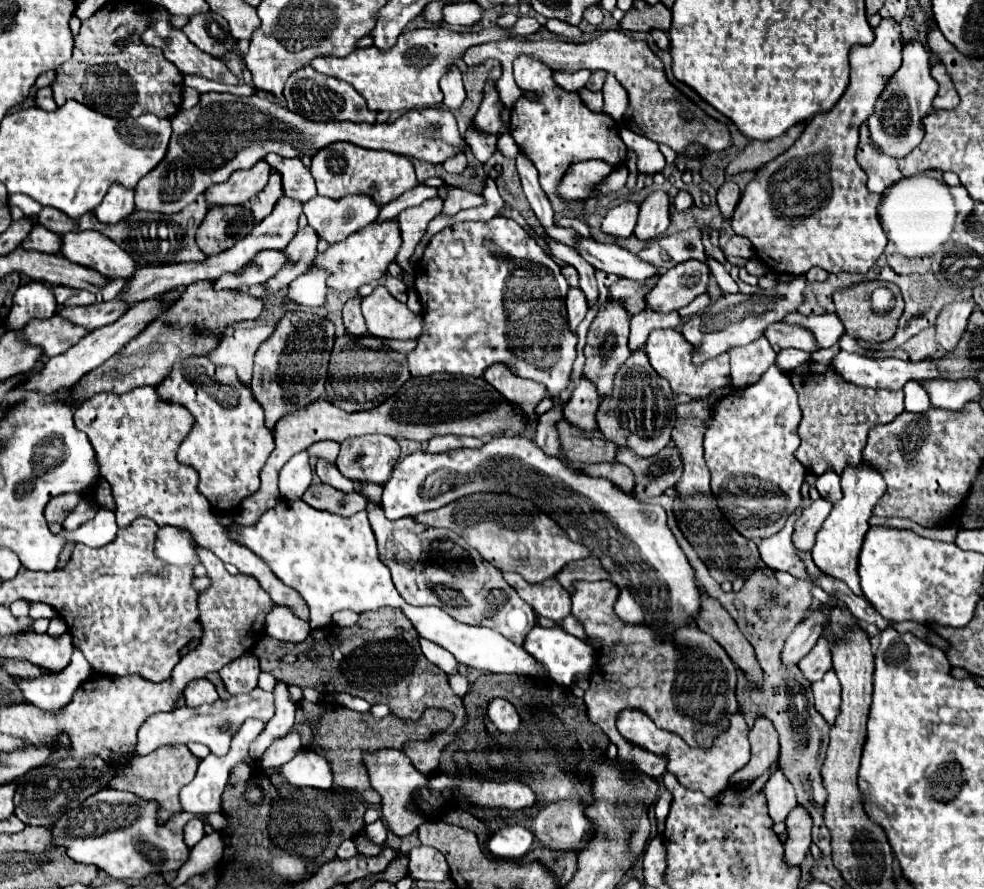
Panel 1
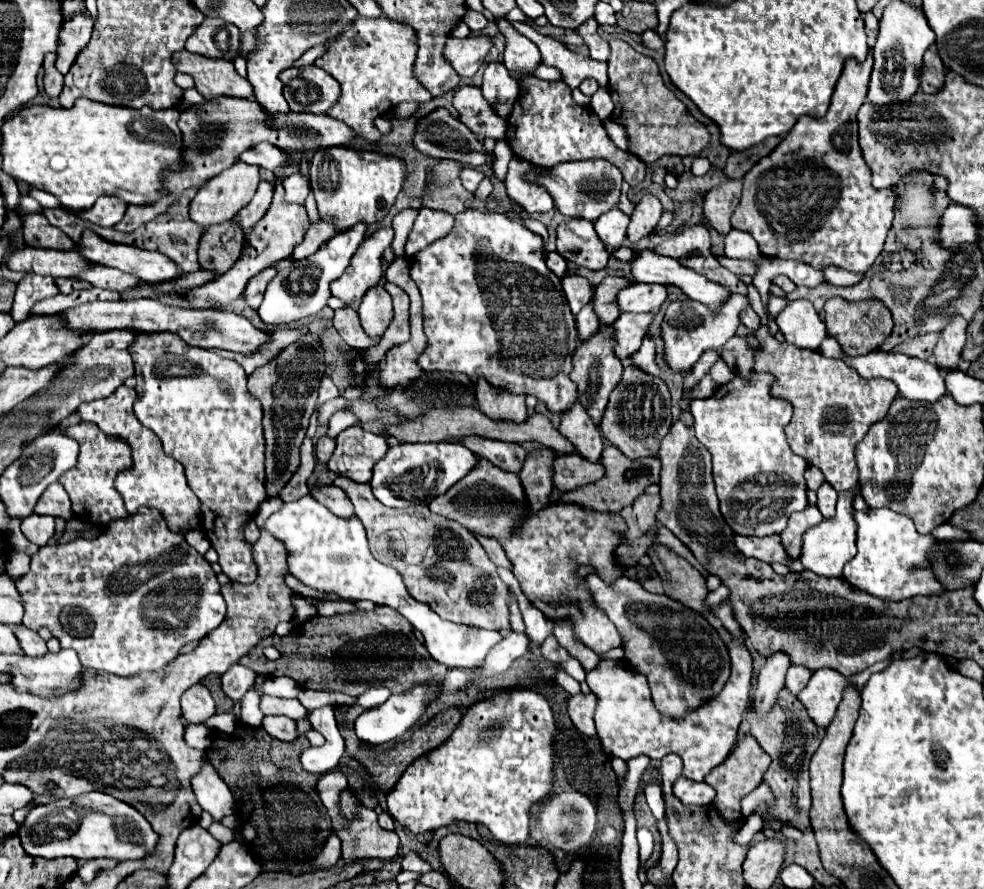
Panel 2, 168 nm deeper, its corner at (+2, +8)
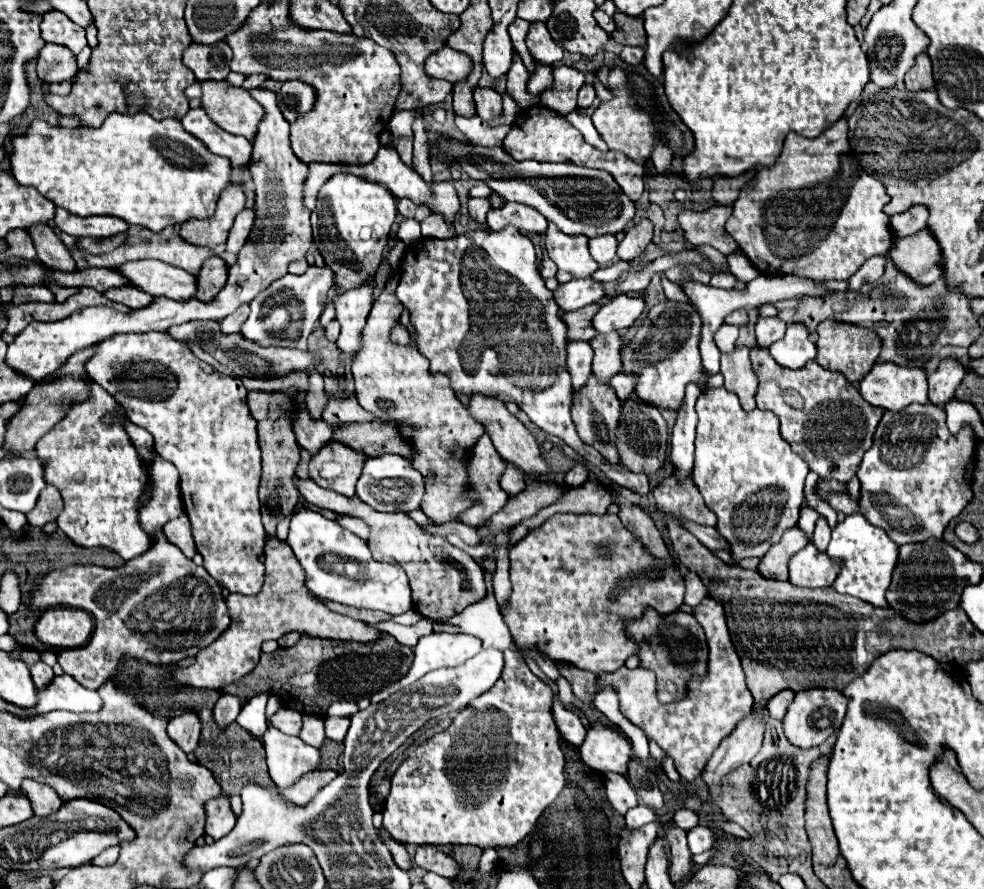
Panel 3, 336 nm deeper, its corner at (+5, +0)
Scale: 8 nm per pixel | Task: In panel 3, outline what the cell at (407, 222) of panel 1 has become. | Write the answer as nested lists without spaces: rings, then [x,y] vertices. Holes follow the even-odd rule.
[[[382,290],[378,300],[372,304],[362,330],[362,346],[352,356],[352,374],[356,380],[354,390],[362,408],[382,422],[398,422],[402,436],[414,444],[418,450],[412,458],[414,468],[426,478],[426,496],[422,498],[420,508],[434,522],[444,524],[454,520],[472,504],[462,496],[466,486],[466,462],[474,442],[484,434],[484,426],[468,414],[466,406],[460,404],[446,376],[432,376],[432,372],[428,372],[428,360],[419,352],[414,338],[408,346],[390,342],[390,330],[402,310],[404,306],[396,294],[386,290]]]

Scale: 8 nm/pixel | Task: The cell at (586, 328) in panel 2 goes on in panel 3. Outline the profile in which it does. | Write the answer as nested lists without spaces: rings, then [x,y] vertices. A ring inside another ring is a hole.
[[[572,340],[568,344],[568,372],[572,374],[572,386],[578,390],[586,384],[592,366],[592,346],[584,340]]]

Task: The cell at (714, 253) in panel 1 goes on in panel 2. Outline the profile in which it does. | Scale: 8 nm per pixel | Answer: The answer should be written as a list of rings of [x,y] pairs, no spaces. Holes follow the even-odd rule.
[[[753,284],[747,288],[750,305],[761,318],[761,328],[753,332],[759,342],[755,372],[773,374],[775,380],[771,384],[771,396],[783,398],[793,406],[793,418],[785,426],[793,452],[805,458],[811,466],[819,468],[837,492],[853,490],[859,476],[855,464],[855,444],[861,442],[867,430],[887,414],[897,396],[897,386],[883,378],[863,380],[839,358],[827,358],[815,350],[799,350],[789,342],[777,342],[769,330],[759,292]]]

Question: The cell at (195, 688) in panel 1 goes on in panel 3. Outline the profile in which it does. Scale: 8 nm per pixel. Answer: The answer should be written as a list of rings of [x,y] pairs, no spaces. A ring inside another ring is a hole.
[[[184,710],[180,716],[172,718],[168,724],[168,734],[170,738],[188,754],[196,750],[198,740],[200,740],[200,730],[202,722],[192,710]]]

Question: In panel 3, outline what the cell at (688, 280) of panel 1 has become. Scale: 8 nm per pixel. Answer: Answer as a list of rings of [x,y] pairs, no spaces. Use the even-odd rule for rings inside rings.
[[[620,294],[598,310],[592,324],[602,334],[612,330],[624,330],[630,328],[640,318],[644,308],[646,308],[644,298],[630,298],[626,294]]]

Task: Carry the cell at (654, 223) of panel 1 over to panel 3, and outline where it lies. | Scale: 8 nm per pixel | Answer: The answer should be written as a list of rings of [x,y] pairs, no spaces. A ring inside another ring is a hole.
[[[644,218],[636,226],[632,226],[626,232],[624,240],[618,244],[618,258],[620,260],[632,260],[640,252],[644,252],[644,248],[652,240],[652,230],[654,230],[654,224],[648,218]]]

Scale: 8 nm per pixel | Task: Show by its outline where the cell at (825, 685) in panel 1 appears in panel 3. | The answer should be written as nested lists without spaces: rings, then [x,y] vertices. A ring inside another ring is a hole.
[[[810,688],[810,690],[800,690],[796,692],[794,702],[788,706],[788,712],[784,716],[784,734],[786,738],[800,746],[800,748],[812,748],[820,746],[836,728],[840,728],[846,706],[848,706],[848,696],[844,696],[838,690],[828,690],[828,688]]]

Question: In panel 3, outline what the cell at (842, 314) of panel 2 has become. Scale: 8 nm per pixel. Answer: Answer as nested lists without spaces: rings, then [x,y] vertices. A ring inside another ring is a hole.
[[[824,320],[818,324],[816,332],[818,332],[816,340],[818,364],[828,370],[842,372],[852,384],[860,382],[866,376],[866,372],[870,372],[882,350],[882,340],[878,340],[876,332],[870,332],[870,328],[862,328],[856,324],[840,324],[838,320]]]

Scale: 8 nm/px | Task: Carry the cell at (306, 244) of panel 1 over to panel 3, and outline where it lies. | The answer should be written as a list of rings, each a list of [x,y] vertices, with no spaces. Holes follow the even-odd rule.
[[[242,304],[242,308],[238,308],[236,312],[232,312],[230,316],[226,316],[222,320],[222,332],[224,334],[232,334],[232,332],[240,332],[242,324],[246,322],[246,316],[250,314],[250,306]]]

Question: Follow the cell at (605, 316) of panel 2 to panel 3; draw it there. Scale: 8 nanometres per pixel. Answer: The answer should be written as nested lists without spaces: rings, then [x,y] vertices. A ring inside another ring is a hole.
[[[590,304],[582,310],[574,310],[574,312],[566,312],[562,318],[568,326],[568,340],[592,340],[596,336],[594,326],[590,324],[590,320],[594,318],[594,314],[598,312],[600,304]]]

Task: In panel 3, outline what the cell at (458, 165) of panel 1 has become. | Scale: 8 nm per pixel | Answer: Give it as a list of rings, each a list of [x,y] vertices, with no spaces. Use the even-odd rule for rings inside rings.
[[[470,198],[468,200],[468,212],[476,222],[486,224],[486,212],[488,210],[490,210],[490,200],[488,198]]]

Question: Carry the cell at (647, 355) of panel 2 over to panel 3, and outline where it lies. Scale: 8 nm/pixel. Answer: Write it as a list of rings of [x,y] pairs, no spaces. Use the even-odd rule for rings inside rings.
[[[618,372],[610,378],[610,386],[616,390],[616,396],[622,402],[634,392],[634,384],[638,384],[638,376],[632,372]]]

